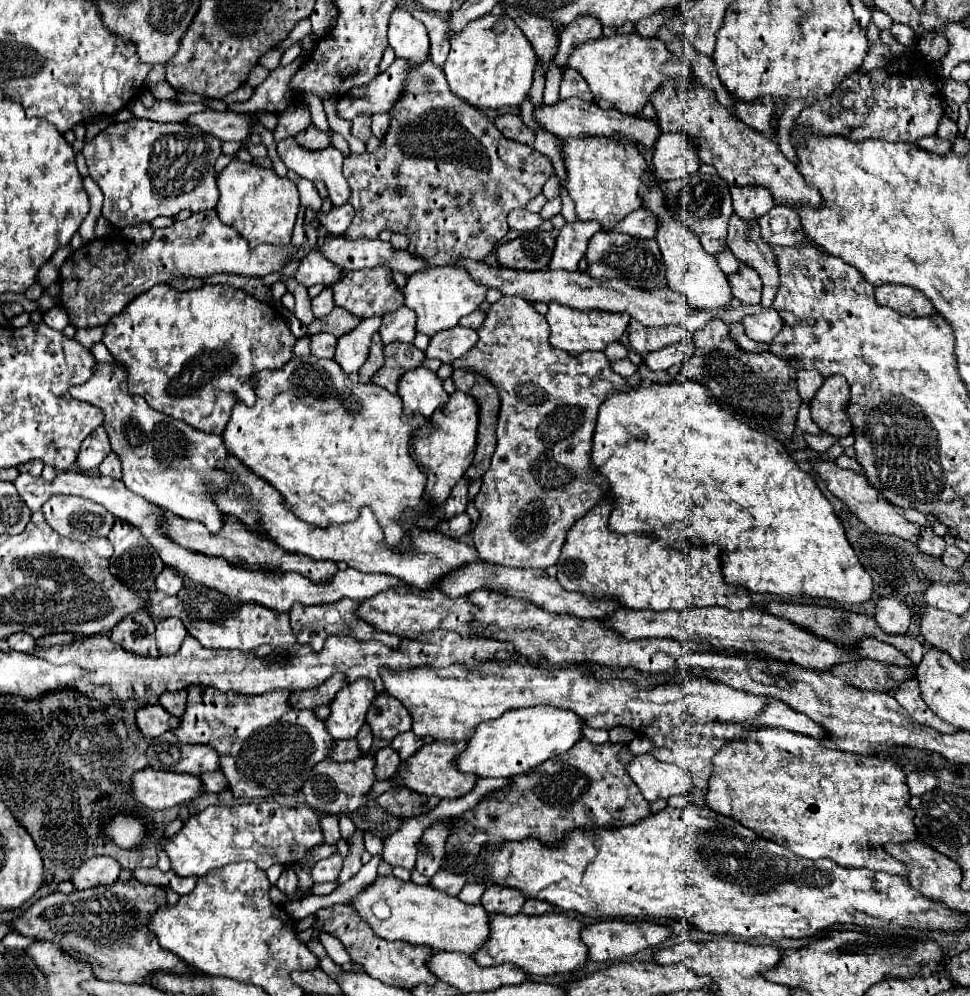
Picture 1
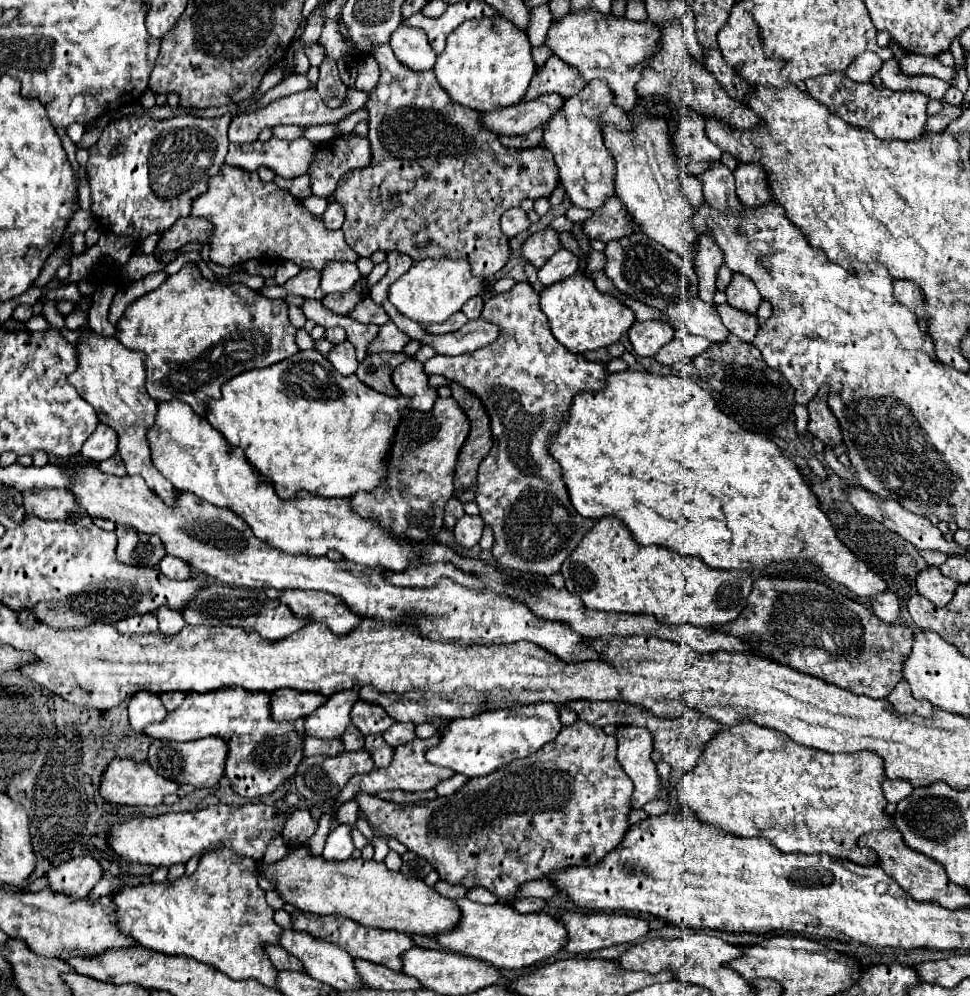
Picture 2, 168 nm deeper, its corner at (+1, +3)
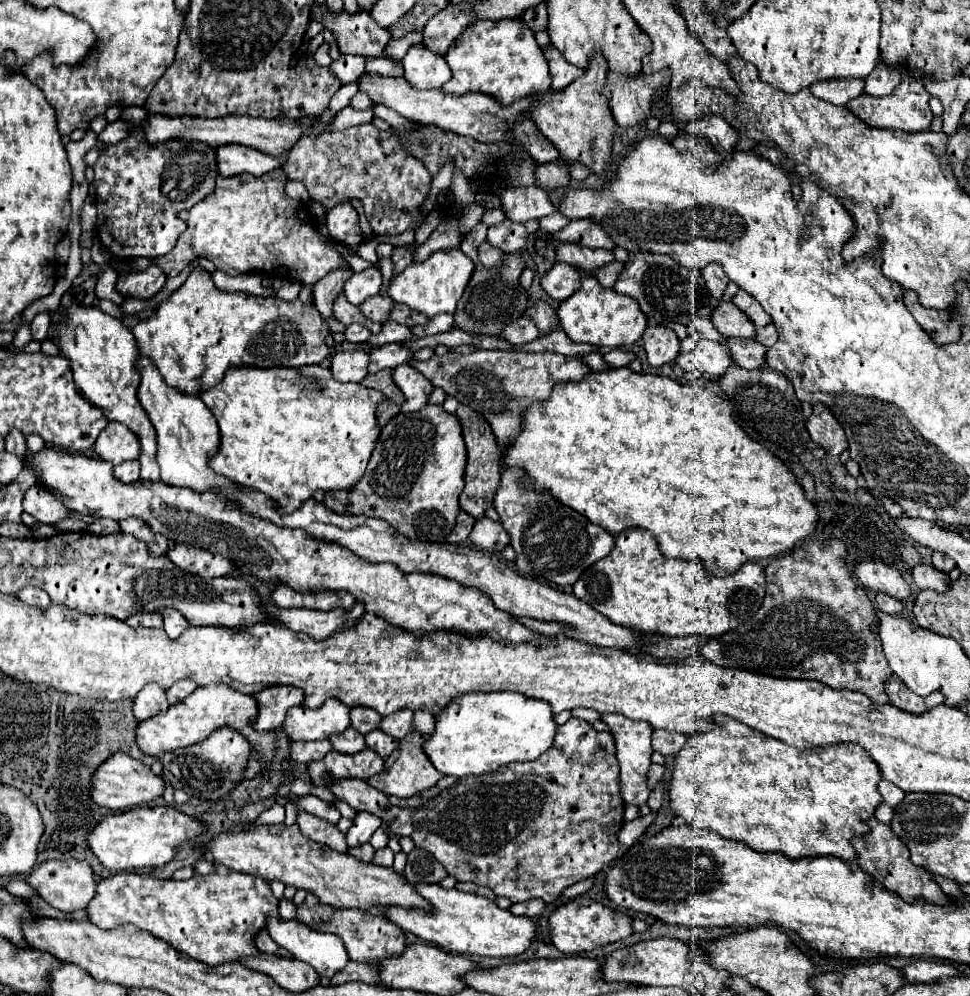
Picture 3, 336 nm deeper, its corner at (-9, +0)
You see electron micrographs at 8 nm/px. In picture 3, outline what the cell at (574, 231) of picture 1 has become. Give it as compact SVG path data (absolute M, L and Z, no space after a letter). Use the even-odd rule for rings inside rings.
M555 263L541 277L541 287L551 299L561 303L581 287L581 273L573 269L569 263Z

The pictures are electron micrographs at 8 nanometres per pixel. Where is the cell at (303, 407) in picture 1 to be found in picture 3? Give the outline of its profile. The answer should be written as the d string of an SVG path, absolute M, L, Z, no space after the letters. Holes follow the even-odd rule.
M321 365L297 369L229 369L217 387L201 393L201 399L217 419L221 435L219 451L209 459L209 467L217 475L265 493L279 505L279 509L285 509L287 513L293 513L293 509L297 509L301 501L309 499L315 489L351 489L361 479L381 431L375 419L375 409L377 403L383 401L383 395L375 389L369 389L369 397L355 397L359 391L367 389L361 383L335 381L331 371Z

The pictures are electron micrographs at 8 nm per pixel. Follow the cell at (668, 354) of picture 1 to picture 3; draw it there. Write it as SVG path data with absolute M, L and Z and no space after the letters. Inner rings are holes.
M699 341L691 353L679 355L675 363L685 371L701 371L703 375L711 375L717 383L733 365L733 359L725 345L715 341Z

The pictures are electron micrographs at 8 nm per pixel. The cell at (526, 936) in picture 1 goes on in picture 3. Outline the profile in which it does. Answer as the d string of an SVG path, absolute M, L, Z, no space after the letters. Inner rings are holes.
M415 885L415 891L431 905L429 911L405 907L379 907L381 913L403 931L419 939L439 945L449 953L473 953L483 957L513 957L523 953L535 937L537 925L527 917L517 917L507 909L499 909L487 897L463 893L459 889L443 889L441 885Z

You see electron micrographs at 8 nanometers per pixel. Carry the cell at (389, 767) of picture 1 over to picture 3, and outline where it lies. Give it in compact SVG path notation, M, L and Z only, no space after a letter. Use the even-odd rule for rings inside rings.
M375 729L375 731L371 731L371 733L365 735L365 743L367 743L369 749L373 749L373 751L379 753L383 759L387 759L387 757L395 751L395 747L397 747L399 741L393 739L393 737L389 737L389 735L385 735L383 731Z

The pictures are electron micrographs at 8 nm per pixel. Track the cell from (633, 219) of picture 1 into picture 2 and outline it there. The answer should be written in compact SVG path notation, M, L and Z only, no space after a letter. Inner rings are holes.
M609 198L603 208L593 212L591 220L583 222L583 230L589 238L611 242L631 234L635 230L635 222L619 198Z

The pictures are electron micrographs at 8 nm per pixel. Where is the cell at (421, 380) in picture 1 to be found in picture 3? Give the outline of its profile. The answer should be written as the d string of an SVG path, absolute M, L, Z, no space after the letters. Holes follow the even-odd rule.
M405 363L405 365L399 365L397 369L393 369L391 377L405 395L403 413L413 413L427 405L427 397L433 391L433 385L429 385L429 381L421 373L417 373L417 369L413 369L413 367L409 367L409 363Z

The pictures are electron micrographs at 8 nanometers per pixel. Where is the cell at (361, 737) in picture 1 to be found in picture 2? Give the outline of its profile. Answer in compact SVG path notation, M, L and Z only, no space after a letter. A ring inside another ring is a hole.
M353 724L345 730L345 734L341 736L341 740L343 740L343 744L345 744L345 750L347 750L347 752L361 750L361 748L363 748L363 744L365 744L365 736L363 736L363 734L359 734L359 730L355 730L355 726L353 726Z

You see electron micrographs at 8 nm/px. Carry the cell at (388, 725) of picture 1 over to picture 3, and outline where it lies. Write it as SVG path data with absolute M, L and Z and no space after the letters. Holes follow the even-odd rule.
M351 709L351 727L357 729L361 735L367 735L369 731L377 729L381 721L379 713L373 713L373 709Z

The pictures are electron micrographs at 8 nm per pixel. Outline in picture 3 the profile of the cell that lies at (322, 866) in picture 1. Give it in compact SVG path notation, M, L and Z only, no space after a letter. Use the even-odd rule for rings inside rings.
M357 813L351 829L345 835L349 847L357 847L361 843L367 843L371 839L371 835L381 827L381 823L383 821L379 817L373 817L369 813Z

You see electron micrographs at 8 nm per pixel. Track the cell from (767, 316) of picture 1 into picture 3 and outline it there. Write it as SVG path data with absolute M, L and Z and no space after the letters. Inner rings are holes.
M719 301L719 305L711 313L711 321L723 337L753 337L755 335L755 327L749 321L749 317L745 317L745 313L741 313L741 309L737 309L731 301Z

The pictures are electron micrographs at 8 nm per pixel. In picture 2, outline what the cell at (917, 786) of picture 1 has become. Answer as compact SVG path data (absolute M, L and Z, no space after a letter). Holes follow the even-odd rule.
M885 780L883 782L883 792L885 792L885 798L889 800L889 802L901 802L907 794L911 794L911 784L907 782L907 780Z

